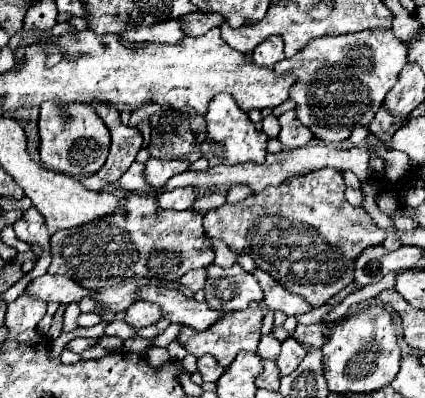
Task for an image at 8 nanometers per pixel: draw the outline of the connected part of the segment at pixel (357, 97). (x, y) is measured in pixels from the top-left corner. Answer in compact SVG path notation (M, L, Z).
M375 29L375 31L359 31L359 33L313 39L295 57L279 61L273 67L273 71L275 71L275 75L297 77L297 81L291 85L291 91L289 91L289 99L293 99L297 103L297 107L295 107L297 119L305 127L309 127L317 139L337 143L337 141L349 139L357 125L367 125L375 117L375 113L383 105L385 93L397 83L399 73L405 63L407 63L405 43L401 39L397 39L391 29L385 29L385 31Z

